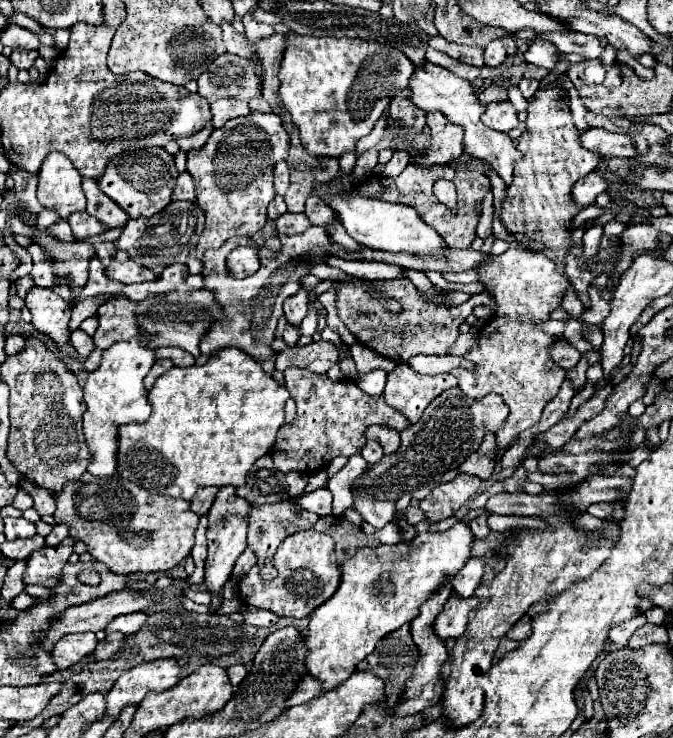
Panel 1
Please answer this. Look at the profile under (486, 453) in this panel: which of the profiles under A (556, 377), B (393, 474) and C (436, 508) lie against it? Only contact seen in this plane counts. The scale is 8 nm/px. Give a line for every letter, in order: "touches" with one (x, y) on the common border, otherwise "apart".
A: touches (495, 444)
B: touches (476, 449)
C: touches (471, 475)

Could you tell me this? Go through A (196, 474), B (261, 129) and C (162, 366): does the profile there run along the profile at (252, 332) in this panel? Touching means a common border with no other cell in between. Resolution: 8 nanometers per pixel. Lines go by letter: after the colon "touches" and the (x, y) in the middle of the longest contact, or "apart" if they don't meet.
A: touches (240, 349)
B: touches (223, 243)
C: apart

